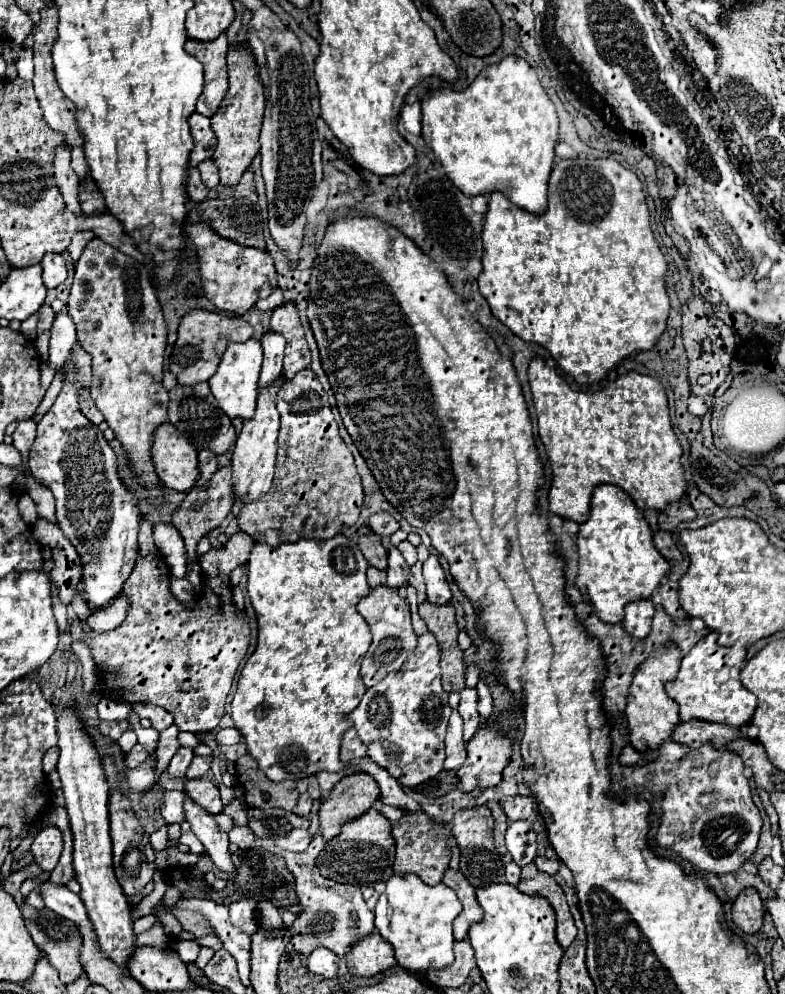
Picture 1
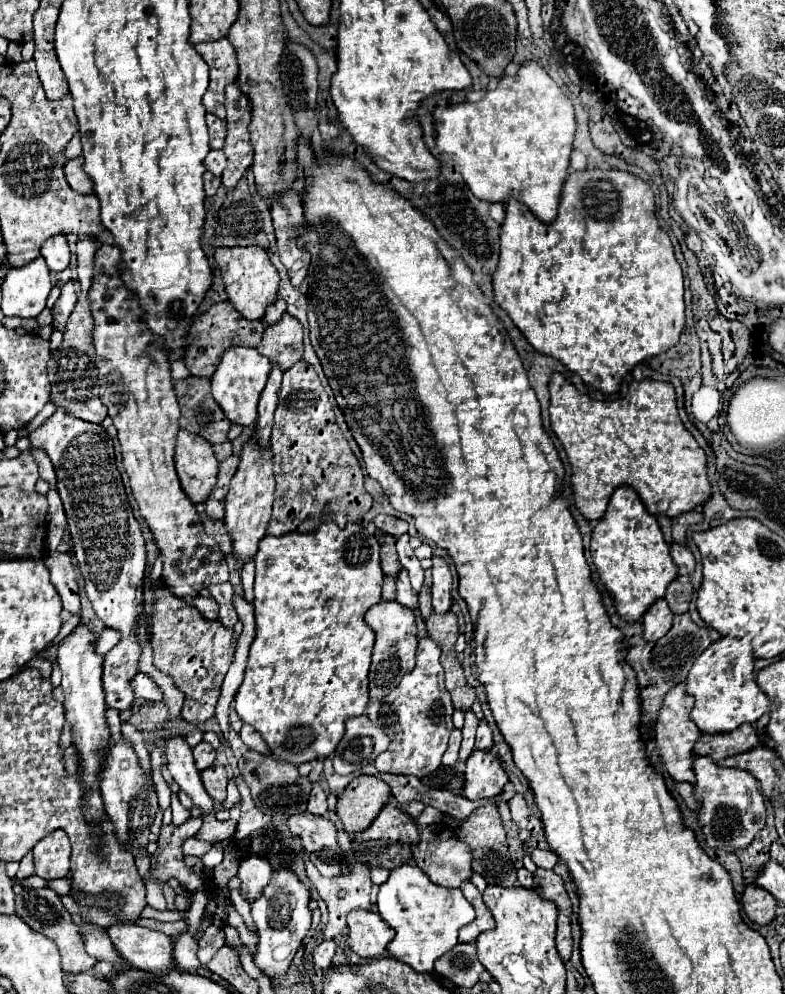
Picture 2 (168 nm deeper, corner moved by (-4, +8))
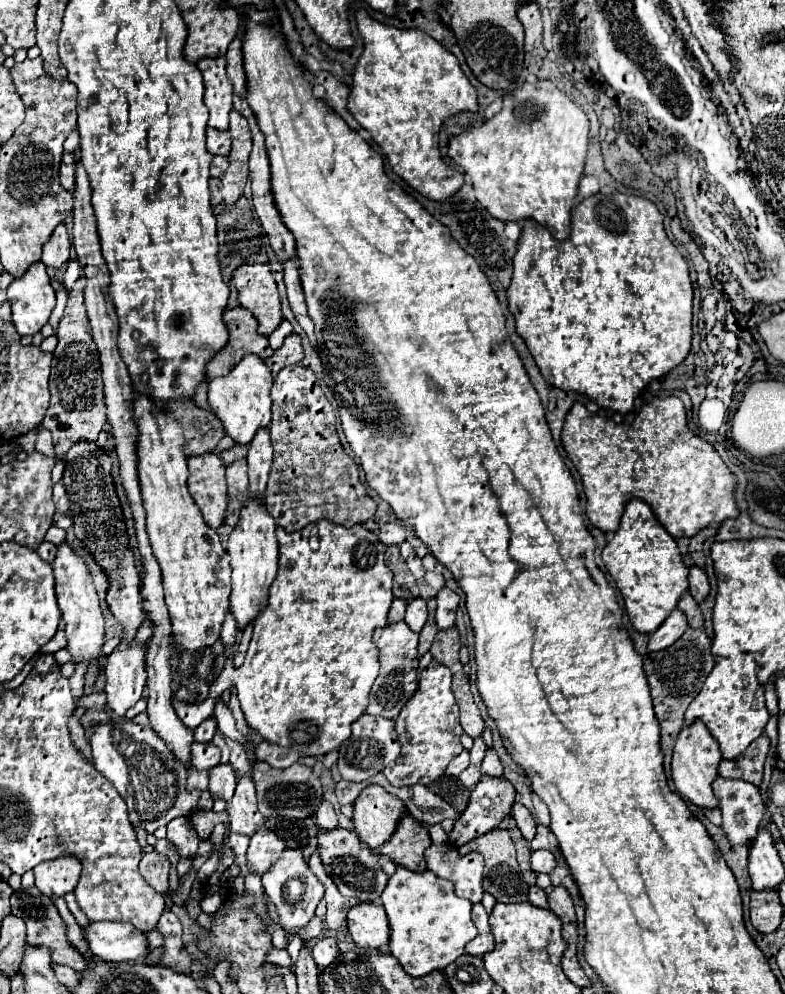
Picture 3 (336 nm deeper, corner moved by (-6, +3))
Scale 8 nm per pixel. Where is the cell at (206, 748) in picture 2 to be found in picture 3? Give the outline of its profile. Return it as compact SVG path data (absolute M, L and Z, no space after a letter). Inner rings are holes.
M192 743L190 747L192 753L192 767L196 767L198 771L204 769L212 769L220 763L220 749L214 743Z

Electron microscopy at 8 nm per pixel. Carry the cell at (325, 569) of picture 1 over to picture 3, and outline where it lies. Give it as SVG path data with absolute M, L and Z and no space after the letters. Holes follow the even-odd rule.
M316 521L306 525L304 529L296 531L296 533L286 533L282 527L276 529L276 537L278 537L278 545L280 545L280 569L276 575L276 581L270 587L270 599L268 599L268 607L262 611L262 615L258 615L258 619L254 621L254 635L246 653L246 659L242 663L240 669L236 669L236 679L234 679L234 687L238 693L238 701L240 707L246 715L246 723L256 729L268 743L276 743L282 745L286 749L294 749L300 755L326 755L332 749L340 747L352 733L352 723L364 715L366 707L368 707L368 697L370 697L370 689L378 677L378 649L374 647L372 641L372 633L376 627L386 627L388 625L388 611L390 611L390 603L392 603L392 571L386 567L384 561L384 553L386 553L386 545L380 543L378 535L368 531L364 525L354 525L354 527L342 527L336 525L332 521Z

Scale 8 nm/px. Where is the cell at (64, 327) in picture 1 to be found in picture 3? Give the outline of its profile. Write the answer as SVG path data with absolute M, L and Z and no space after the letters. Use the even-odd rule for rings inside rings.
M70 259L70 263L68 263L68 267L66 267L66 272L64 275L64 285L66 285L66 289L70 291L70 287L76 283L76 279L80 277L80 265L78 265L78 261L76 259Z

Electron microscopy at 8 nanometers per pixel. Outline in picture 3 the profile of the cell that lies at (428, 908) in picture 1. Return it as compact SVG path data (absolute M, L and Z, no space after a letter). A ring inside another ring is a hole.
M398 865L382 893L382 903L390 921L390 953L410 977L424 977L436 969L442 971L476 937L476 927L470 919L472 903L454 893L452 881L440 879L432 871L416 873Z

